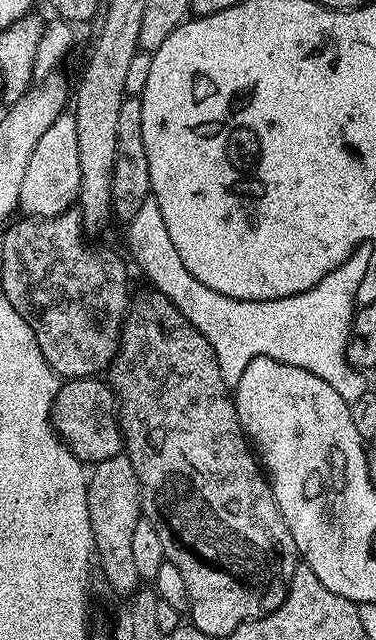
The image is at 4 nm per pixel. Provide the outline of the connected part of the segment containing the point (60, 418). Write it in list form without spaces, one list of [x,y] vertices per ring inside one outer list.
[[[97,376],[66,379],[59,384],[52,414],[54,430],[69,445],[70,450],[83,463],[97,463],[109,457],[119,456],[124,449],[122,424],[118,422],[118,403],[113,389]]]

